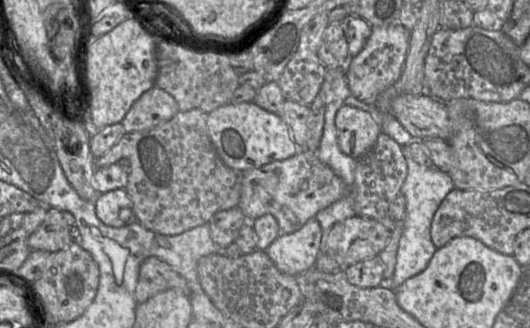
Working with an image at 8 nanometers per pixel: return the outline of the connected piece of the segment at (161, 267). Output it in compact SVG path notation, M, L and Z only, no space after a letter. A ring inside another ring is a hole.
M158 257L146 258L140 266L135 288L137 304L168 289L180 290L189 297L187 282L177 271Z

